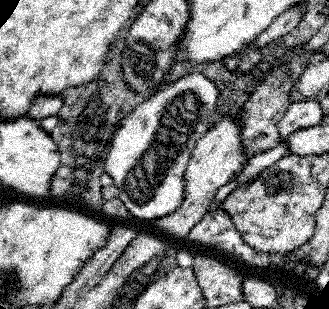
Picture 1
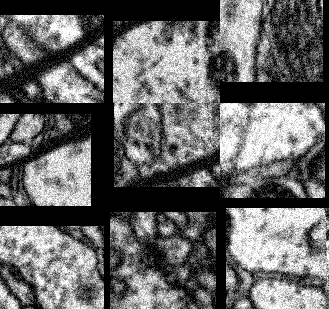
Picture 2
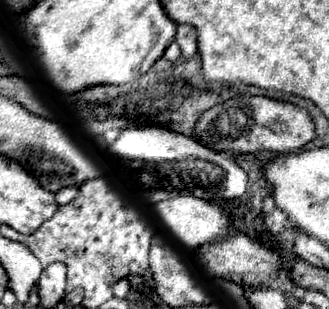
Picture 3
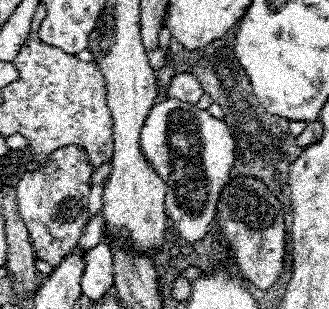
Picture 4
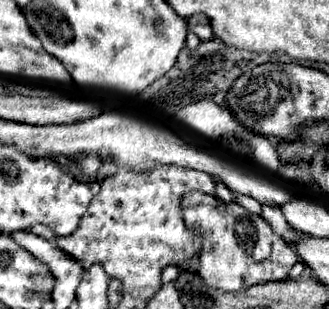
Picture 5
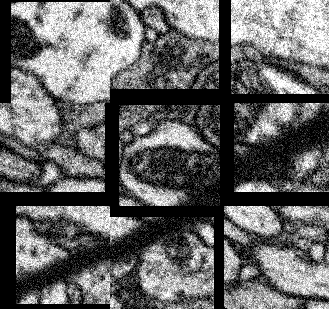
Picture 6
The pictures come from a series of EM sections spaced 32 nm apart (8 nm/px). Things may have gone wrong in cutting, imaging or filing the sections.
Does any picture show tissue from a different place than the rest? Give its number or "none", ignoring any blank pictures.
2

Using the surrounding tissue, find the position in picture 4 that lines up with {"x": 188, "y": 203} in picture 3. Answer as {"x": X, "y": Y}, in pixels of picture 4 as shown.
{"x": 158, "y": 193}

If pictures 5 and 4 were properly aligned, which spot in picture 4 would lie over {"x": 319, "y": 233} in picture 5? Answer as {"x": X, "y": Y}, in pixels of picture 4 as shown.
{"x": 84, "y": 283}

